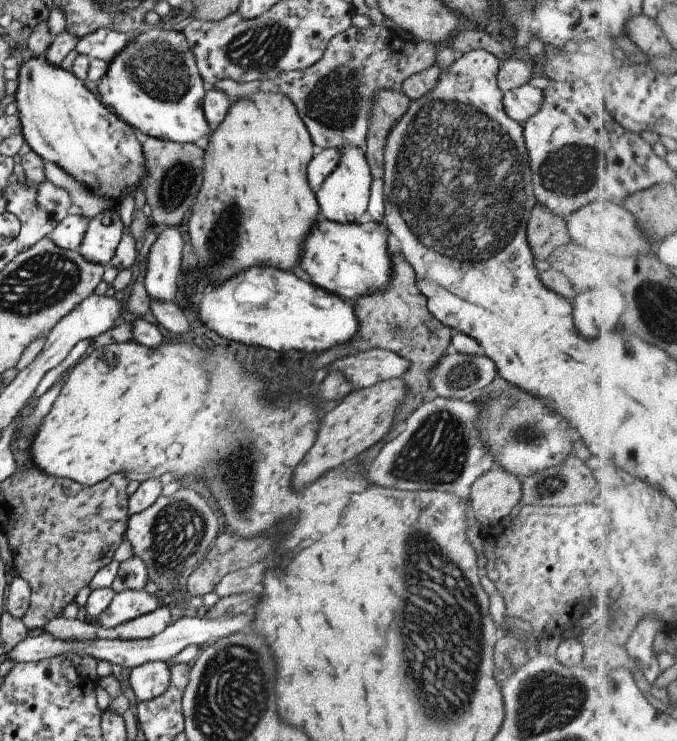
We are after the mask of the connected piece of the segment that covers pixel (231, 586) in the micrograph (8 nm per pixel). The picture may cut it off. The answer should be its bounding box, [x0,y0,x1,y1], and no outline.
[213,562,266,599]

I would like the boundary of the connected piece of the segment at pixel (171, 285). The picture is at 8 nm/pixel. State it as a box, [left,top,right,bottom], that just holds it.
[145,227,184,301]

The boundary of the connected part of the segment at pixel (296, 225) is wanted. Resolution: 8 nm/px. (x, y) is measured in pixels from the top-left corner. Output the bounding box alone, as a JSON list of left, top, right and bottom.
[188,91,319,281]

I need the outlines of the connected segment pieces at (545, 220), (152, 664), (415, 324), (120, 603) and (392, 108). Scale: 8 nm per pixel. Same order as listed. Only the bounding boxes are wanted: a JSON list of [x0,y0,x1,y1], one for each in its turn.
[[527,204,572,261],[130,661,170,701],[309,243,453,449],[96,589,166,629],[364,89,412,178]]

